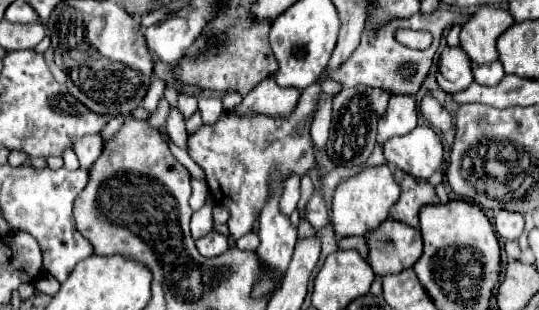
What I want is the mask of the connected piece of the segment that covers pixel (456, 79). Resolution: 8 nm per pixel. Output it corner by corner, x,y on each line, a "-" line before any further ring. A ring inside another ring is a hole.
445,48
439,56
439,72
437,72
437,82
441,90
447,94
455,94
461,90
467,90
473,82
473,72
471,72
471,62
461,52
461,48

